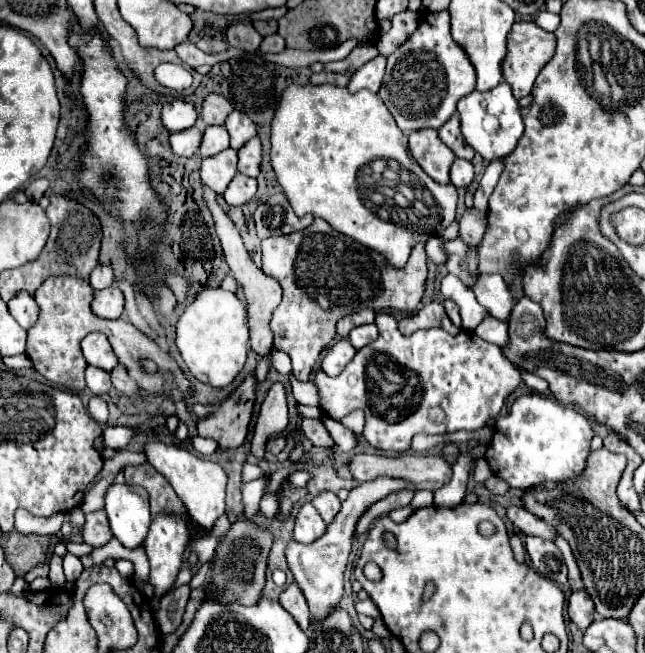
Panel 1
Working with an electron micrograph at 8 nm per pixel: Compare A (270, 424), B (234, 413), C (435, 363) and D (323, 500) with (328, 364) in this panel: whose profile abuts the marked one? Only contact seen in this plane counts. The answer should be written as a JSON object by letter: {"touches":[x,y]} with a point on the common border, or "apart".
{"A":"apart","B":"apart","C":{"touches":[341,370]},"D":"apart"}

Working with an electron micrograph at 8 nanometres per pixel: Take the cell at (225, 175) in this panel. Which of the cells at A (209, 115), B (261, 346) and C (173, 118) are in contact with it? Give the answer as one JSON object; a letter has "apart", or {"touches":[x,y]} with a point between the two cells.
{"A":"apart","B":{"touches":[210,189]},"C":"apart"}

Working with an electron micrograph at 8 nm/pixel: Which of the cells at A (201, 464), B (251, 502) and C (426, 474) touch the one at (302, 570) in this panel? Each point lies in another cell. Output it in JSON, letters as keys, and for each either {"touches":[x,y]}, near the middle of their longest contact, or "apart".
{"A":"apart","B":"apart","C":{"touches":[387,476]}}

